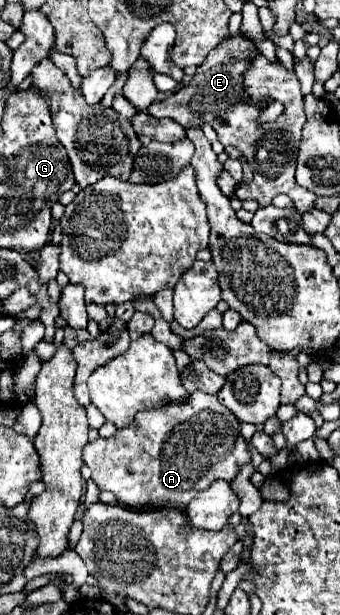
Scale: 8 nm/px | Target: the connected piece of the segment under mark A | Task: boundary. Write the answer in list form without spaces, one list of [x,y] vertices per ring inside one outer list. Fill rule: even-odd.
[[[192,393],[184,403],[166,403],[160,409],[140,411],[130,427],[118,429],[110,439],[98,439],[84,447],[84,463],[92,471],[92,479],[102,491],[112,491],[120,505],[128,509],[148,509],[160,505],[186,507],[190,499],[208,489],[214,481],[232,481],[240,467],[250,461],[248,443],[240,435],[240,421],[228,411],[216,395]]]

